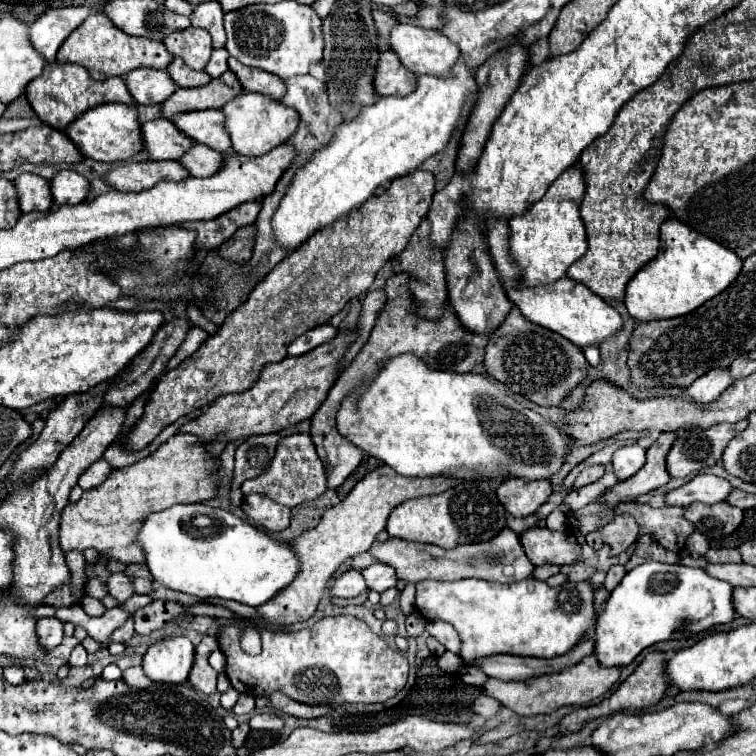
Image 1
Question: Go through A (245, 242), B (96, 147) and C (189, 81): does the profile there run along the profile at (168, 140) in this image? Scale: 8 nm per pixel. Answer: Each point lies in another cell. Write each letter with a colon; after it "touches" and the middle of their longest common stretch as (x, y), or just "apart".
A: apart
B: touches (141, 135)
C: apart

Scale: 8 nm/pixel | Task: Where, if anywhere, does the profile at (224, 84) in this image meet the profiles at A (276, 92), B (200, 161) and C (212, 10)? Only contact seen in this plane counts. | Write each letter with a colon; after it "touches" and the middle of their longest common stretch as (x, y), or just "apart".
A: touches (238, 78)
B: apart
C: apart

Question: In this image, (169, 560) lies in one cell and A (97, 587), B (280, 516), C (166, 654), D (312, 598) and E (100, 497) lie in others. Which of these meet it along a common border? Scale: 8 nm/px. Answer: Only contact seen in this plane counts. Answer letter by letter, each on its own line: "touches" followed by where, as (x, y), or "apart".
A: apart
B: touches (258, 527)
C: apart
D: touches (292, 581)
E: touches (155, 512)

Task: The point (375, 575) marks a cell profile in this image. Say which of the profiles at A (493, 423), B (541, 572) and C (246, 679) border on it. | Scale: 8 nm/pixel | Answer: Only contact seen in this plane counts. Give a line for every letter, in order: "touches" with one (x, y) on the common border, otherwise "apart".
A: apart
B: apart
C: apart

